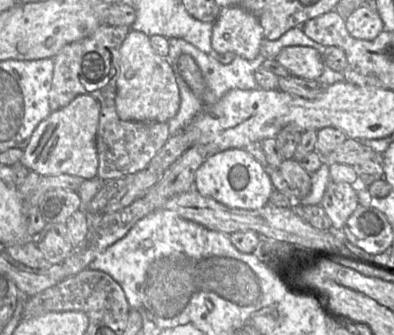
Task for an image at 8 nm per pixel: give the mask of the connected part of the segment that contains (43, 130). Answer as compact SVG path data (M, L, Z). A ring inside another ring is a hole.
M89 94L76 96L68 105L52 111L37 125L19 162L40 176L68 174L84 180L97 177L99 115L100 106L94 97Z

